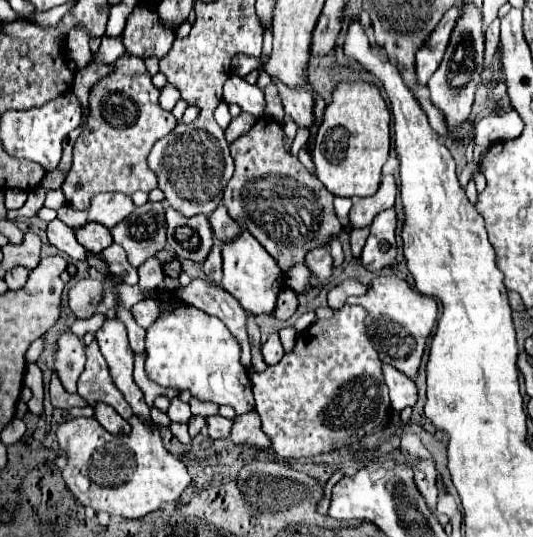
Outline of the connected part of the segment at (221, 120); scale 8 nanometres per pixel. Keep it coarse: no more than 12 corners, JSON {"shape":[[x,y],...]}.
{"shape":[[222,101],[214,111],[214,119],[222,131],[228,129],[232,117]]}

